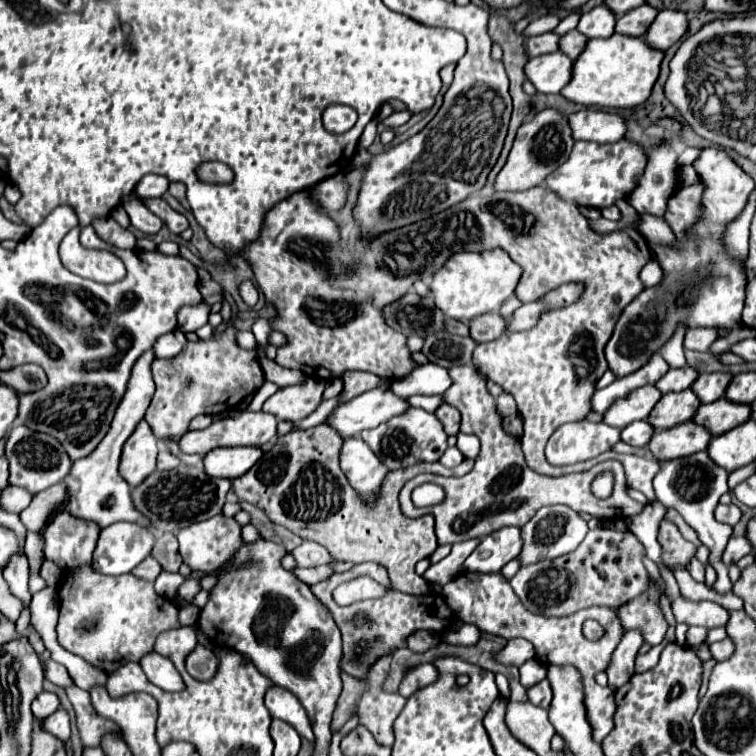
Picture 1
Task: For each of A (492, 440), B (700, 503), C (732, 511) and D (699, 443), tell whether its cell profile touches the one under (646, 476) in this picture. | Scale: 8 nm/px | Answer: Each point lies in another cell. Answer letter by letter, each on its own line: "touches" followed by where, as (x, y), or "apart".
A: touches (623, 471)
B: touches (653, 480)
C: apart
D: touches (652, 457)

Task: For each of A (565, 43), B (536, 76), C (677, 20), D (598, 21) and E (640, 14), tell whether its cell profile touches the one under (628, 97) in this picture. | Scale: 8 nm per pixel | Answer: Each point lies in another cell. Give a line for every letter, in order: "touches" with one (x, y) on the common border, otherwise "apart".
A: touches (581, 50)
B: touches (570, 78)
C: touches (652, 47)
D: touches (600, 37)
E: touches (629, 35)

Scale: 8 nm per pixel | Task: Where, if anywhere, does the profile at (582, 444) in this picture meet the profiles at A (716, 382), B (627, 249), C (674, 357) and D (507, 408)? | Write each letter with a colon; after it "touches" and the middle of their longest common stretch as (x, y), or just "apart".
A: apart
B: touches (549, 438)
C: apart
D: apart

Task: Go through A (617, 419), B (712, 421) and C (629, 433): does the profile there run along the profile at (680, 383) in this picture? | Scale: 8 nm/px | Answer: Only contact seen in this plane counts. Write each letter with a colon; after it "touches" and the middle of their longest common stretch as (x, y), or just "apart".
A: touches (657, 389)
B: apart
C: apart

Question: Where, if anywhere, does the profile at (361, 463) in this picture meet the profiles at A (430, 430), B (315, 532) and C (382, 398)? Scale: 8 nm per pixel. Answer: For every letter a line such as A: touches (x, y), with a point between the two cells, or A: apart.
A: touches (374, 453)
B: touches (346, 477)
C: touches (351, 436)

